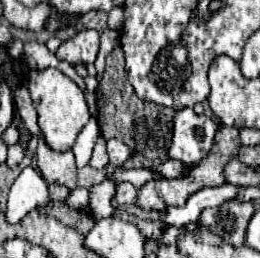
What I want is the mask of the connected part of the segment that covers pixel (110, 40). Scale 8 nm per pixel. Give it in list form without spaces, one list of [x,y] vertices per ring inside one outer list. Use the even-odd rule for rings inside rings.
[[[108,28],[108,30],[104,30],[102,34],[100,34],[100,52],[98,52],[98,58],[96,58],[96,68],[98,68],[98,76],[102,74],[102,68],[104,68],[104,58],[112,52],[112,48],[116,48],[120,44],[120,34],[118,34],[118,30],[112,30],[112,28]]]

